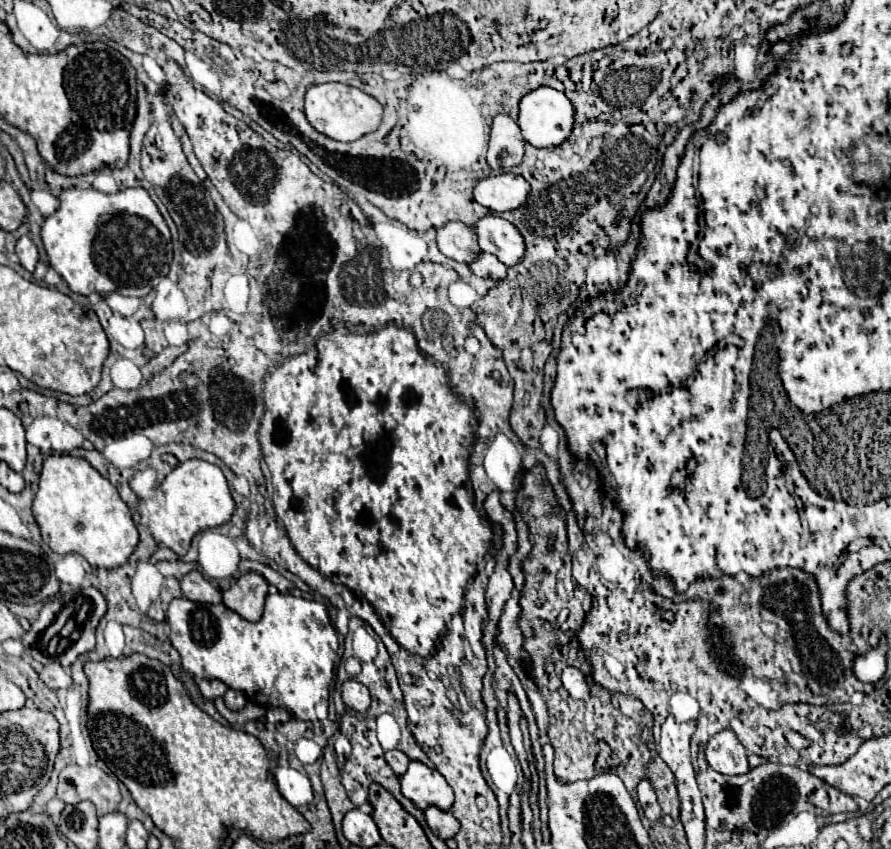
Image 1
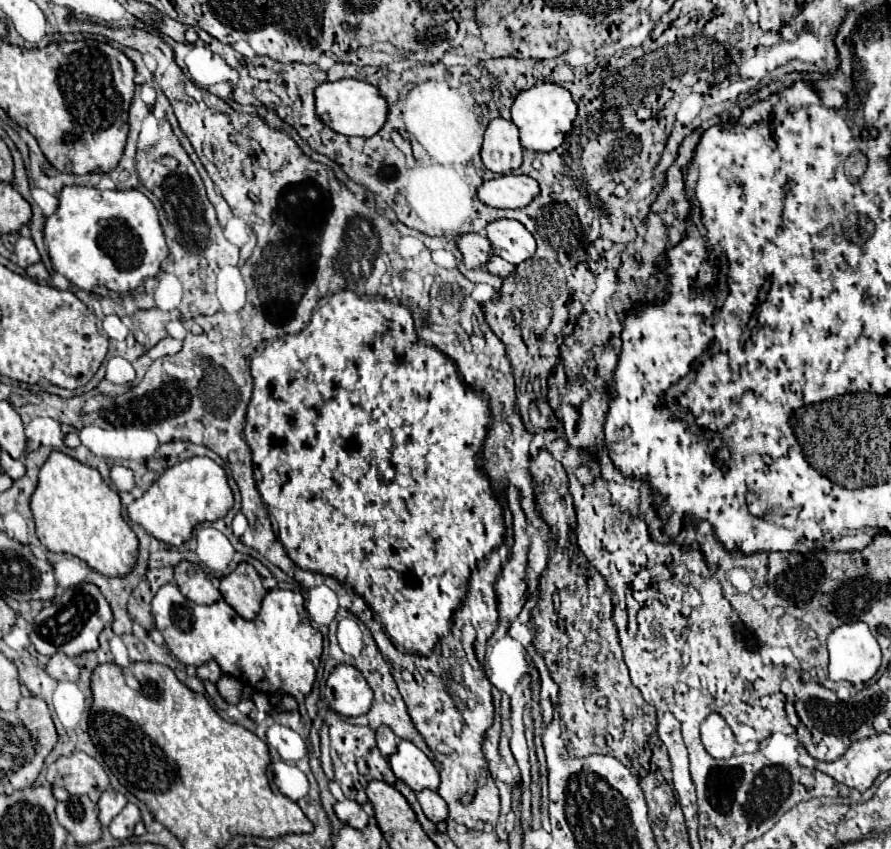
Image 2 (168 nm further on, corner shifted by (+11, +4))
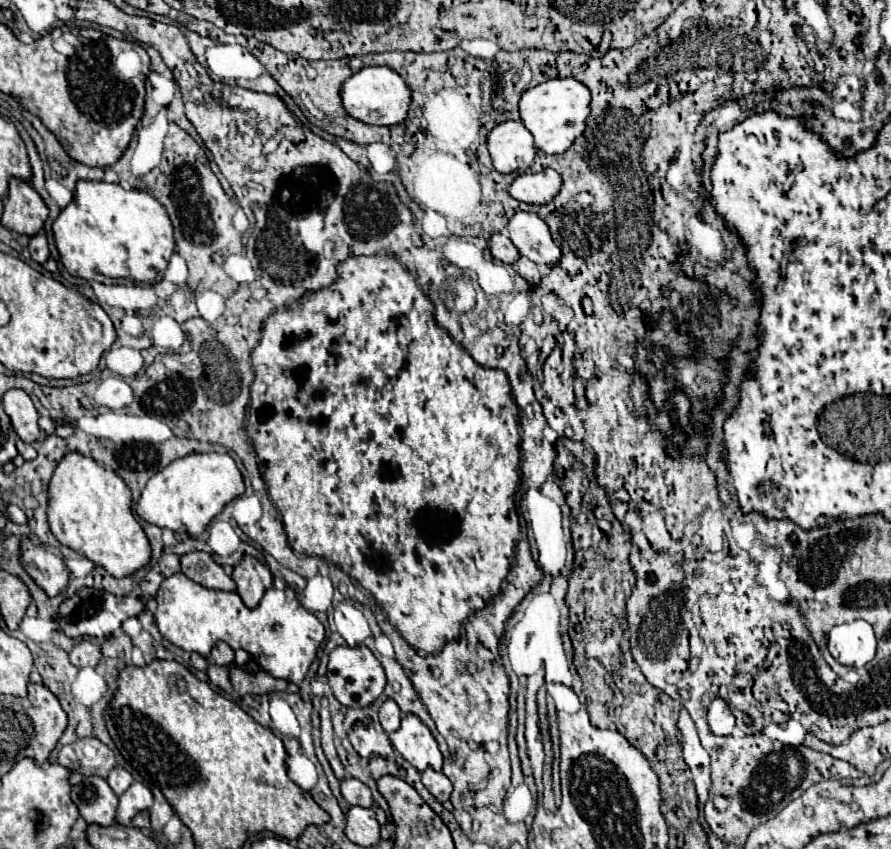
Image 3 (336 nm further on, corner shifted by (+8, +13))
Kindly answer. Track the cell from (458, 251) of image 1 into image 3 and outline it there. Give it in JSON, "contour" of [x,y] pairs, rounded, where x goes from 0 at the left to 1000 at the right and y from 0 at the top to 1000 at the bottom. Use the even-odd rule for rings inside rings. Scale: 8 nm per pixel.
{"contour":[[[554,274],[548,282],[548,296],[557,307],[563,310],[577,310],[581,303],[581,293],[575,289],[568,274]]]}

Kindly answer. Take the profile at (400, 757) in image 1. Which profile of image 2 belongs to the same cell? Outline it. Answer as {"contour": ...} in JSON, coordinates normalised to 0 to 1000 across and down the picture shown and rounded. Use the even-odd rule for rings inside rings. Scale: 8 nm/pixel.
{"contour":[[[428,853],[428,855],[423,857],[423,879],[425,879],[428,888],[430,888],[430,890],[439,890],[439,888],[443,886],[446,876],[448,876],[448,869],[441,865],[441,860],[439,860],[437,855]]]}

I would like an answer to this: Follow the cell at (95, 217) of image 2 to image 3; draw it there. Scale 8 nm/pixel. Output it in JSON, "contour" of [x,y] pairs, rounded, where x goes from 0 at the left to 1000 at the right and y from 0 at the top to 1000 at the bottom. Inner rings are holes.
{"contour":[[[88,213],[83,234],[67,249],[58,265],[58,274],[70,312],[79,324],[88,324],[90,329],[105,329],[105,322],[112,322],[126,329],[173,333],[184,322],[186,310],[195,298],[195,267],[180,237],[164,225],[139,223],[137,218],[119,213]]]}

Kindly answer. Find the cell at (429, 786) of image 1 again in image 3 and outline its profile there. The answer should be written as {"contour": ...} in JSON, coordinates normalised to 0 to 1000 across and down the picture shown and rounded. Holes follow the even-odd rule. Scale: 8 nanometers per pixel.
{"contour":[[[467,842],[451,845],[449,859],[438,863],[438,873],[442,882],[469,908],[476,908],[478,903],[496,908],[496,887],[492,875]]]}

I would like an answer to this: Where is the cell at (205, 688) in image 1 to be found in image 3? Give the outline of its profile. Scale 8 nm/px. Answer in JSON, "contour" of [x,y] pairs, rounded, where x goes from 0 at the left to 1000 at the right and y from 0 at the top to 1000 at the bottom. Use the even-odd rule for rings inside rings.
{"contour":[[[245,755],[238,767],[236,767],[236,774],[233,774],[238,781],[242,783],[258,783],[263,779],[263,767],[251,757],[251,755]]]}

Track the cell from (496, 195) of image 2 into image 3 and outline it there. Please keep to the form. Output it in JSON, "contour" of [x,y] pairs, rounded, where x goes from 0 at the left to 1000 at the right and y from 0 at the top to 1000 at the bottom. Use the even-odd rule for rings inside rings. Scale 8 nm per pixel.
{"contour":[[[611,199],[606,204],[584,204],[577,208],[572,220],[572,232],[588,239],[613,239],[629,225],[629,206],[622,199]]]}

